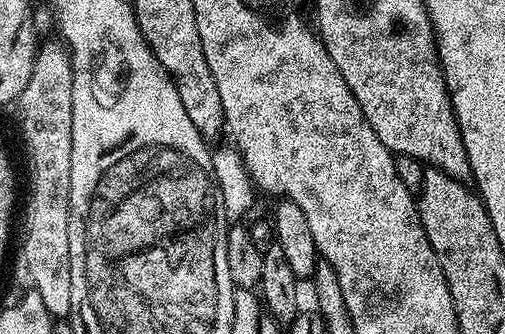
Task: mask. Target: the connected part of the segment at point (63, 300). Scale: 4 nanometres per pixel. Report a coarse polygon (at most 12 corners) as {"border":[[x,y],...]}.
{"border":[[38,45],[17,101],[31,163],[30,287],[53,318],[73,302],[71,53]]}

